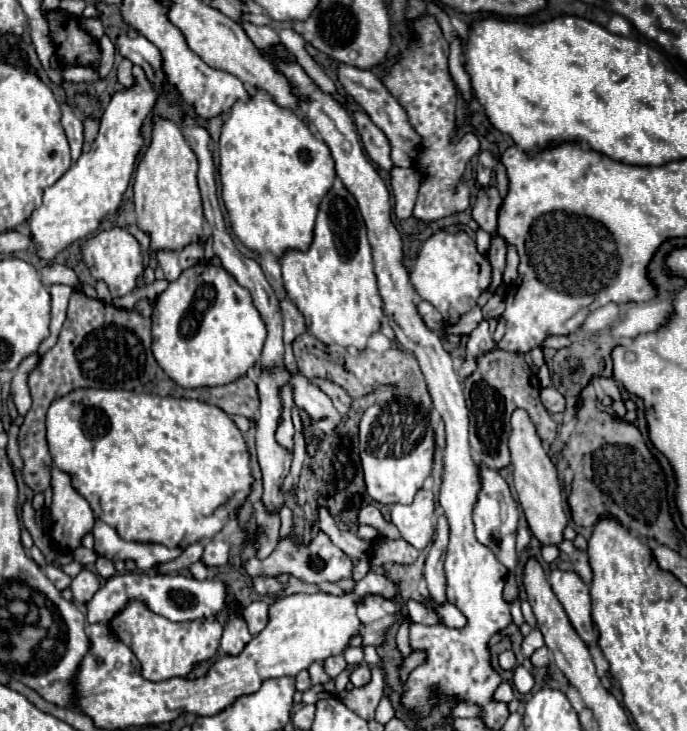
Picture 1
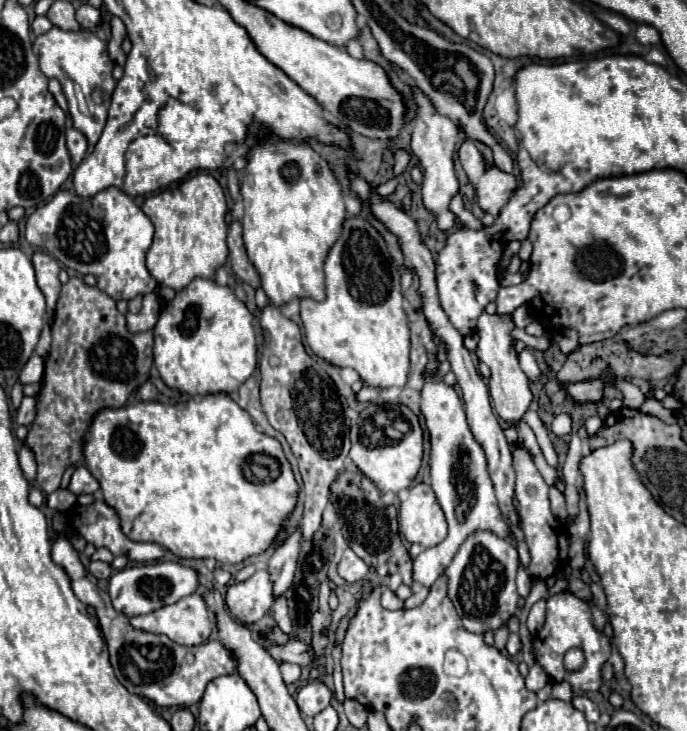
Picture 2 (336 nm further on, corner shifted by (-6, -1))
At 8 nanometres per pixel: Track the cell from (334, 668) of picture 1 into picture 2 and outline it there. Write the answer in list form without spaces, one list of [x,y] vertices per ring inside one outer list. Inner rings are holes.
[[[288,640],[284,646],[270,644],[266,650],[276,662],[292,662],[292,664],[300,664],[300,666],[310,666],[312,662],[318,660],[314,656],[314,652],[300,640]]]

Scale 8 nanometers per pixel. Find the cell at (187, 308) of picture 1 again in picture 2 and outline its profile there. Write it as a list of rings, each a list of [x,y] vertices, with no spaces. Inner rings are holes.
[[[196,278],[164,306],[154,326],[154,366],[166,386],[186,394],[234,392],[256,370],[252,314],[228,286]]]

